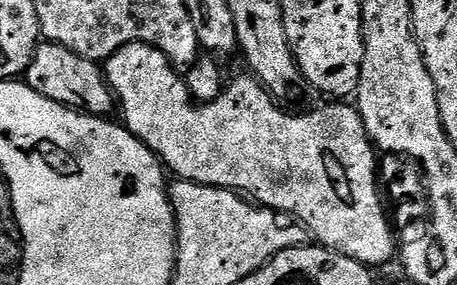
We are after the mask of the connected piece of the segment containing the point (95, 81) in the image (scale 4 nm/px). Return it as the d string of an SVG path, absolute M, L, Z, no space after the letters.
M41 42L26 72L26 82L42 97L70 107L74 111L89 115L111 116L114 111L114 96L100 63L90 61L86 57L78 57L70 49L57 43Z

